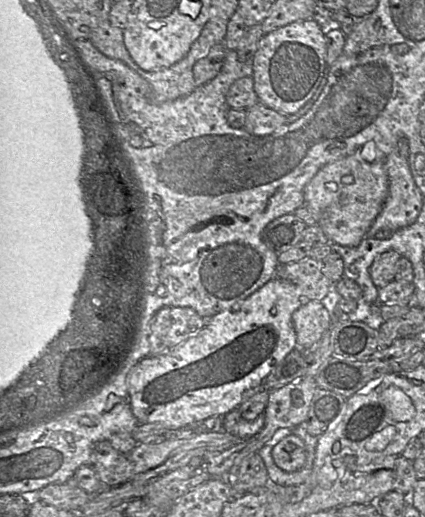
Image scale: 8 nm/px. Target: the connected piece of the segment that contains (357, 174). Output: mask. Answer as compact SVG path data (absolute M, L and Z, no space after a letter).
M351 155L323 166L305 186L304 199L329 242L356 247L381 212L388 193L385 161L368 162Z

